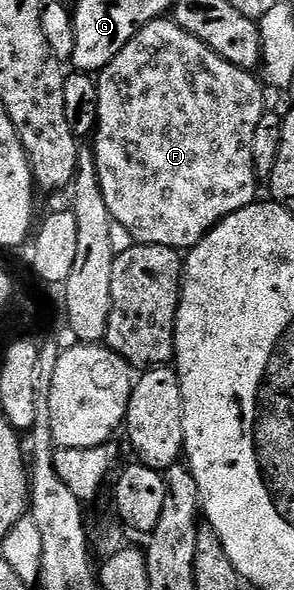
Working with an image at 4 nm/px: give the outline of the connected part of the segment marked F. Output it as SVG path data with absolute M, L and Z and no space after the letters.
M168 17L159 18L156 22L149 22L139 31L96 75L97 91L99 92L99 112L97 113L97 129L91 138L91 149L95 156L99 184L103 188L103 200L107 200L107 208L111 212L114 223L121 226L130 234L134 243L146 246L147 244L163 244L172 250L188 252L193 249L207 232L211 232L227 216L239 212L243 208L258 201L257 185L259 179L255 172L255 164L251 160L251 144L255 140L255 128L259 120L267 112L265 94L262 83L253 79L254 75L247 70L241 70L235 64L229 63L221 55L199 41L191 32L179 28L177 23Z

